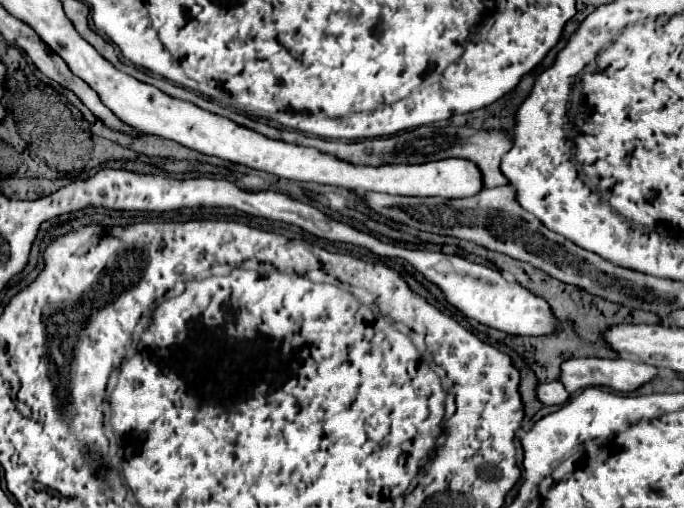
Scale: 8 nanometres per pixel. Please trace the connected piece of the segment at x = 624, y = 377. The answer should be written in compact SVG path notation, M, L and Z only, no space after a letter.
M577 358L577 360L565 360L561 364L561 376L559 382L567 388L569 394L577 394L583 388L589 386L605 386L617 392L633 392L639 386L643 386L645 382L653 380L657 376L657 368L649 366L649 364L641 364L641 362L633 362L633 360L625 360L625 358Z

